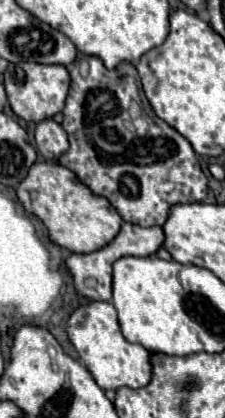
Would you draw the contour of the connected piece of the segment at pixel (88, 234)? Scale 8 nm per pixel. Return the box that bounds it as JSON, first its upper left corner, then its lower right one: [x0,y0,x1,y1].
[16,161,122,253]

